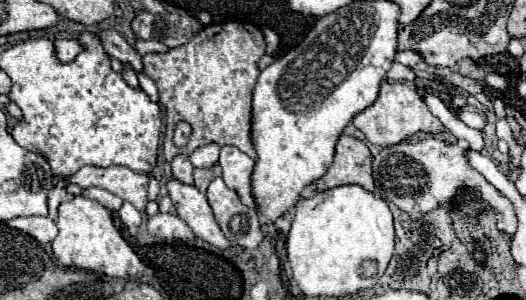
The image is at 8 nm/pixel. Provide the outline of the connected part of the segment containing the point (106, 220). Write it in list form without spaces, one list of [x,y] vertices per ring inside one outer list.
[[[81,195],[73,197],[71,201],[61,203],[61,205],[59,205],[59,219],[57,219],[59,235],[57,235],[57,237],[53,239],[53,243],[51,243],[51,245],[53,245],[53,255],[55,255],[57,263],[63,265],[63,267],[89,269],[89,271],[97,271],[97,273],[103,273],[103,275],[109,275],[109,277],[119,277],[119,279],[139,279],[139,277],[143,275],[143,271],[145,271],[145,265],[141,263],[143,259],[137,257],[137,249],[134,250],[133,247],[148,247],[150,245],[140,245],[122,223],[118,211],[110,212],[111,213],[109,213],[101,203],[97,203],[97,201],[93,201],[93,199],[85,199],[85,197],[81,197]]]

